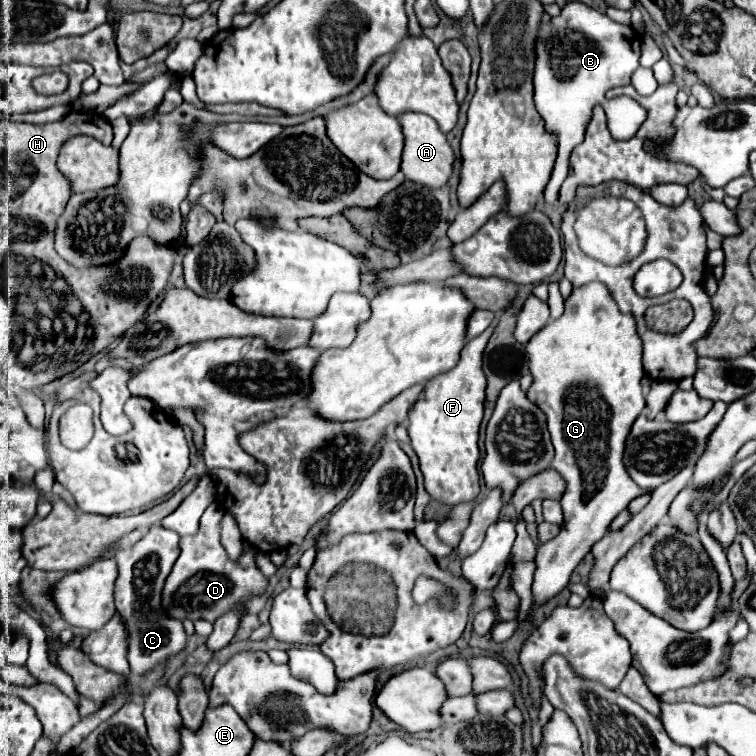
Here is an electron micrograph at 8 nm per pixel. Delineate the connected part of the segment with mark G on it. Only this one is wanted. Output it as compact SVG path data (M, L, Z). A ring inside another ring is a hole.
M596 282L574 288L564 304L564 314L548 322L526 344L534 378L526 396L548 418L548 430L556 448L552 466L566 482L564 496L560 498L564 512L560 534L540 544L534 558L536 572L530 610L538 610L558 596L574 568L592 550L592 544L608 532L610 522L634 498L654 491L638 488L622 464L626 436L646 406L640 386L644 378L642 340L636 332L634 316L622 314L608 288Z

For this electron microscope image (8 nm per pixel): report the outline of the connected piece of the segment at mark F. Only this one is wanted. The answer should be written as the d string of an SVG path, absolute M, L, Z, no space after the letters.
M496 314L494 322L486 332L478 338L466 342L460 354L460 362L446 374L430 380L424 388L422 398L416 400L408 418L408 436L412 440L412 448L420 458L420 470L424 474L426 492L444 504L460 504L472 502L472 498L480 492L480 476L478 476L478 428L484 416L484 370L482 370L482 354L488 344L488 336L492 336L500 314Z

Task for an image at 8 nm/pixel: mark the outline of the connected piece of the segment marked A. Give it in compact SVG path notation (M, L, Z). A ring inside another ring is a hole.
M404 112L404 114L398 116L398 122L400 122L402 132L404 132L404 152L402 152L400 170L404 172L406 180L426 184L428 188L444 186L450 178L452 162L454 162L454 154L452 154L452 148L446 140L444 132L440 132L438 124L426 114Z

